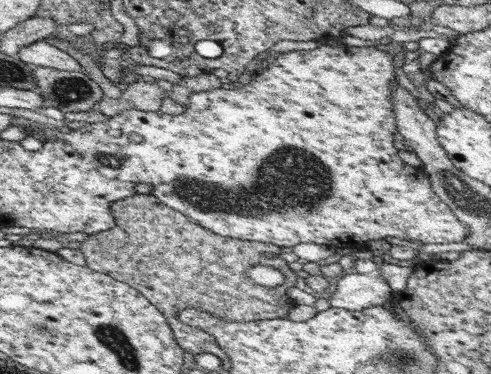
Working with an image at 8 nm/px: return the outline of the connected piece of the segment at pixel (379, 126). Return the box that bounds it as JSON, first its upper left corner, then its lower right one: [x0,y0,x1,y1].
[24,44,469,248]

